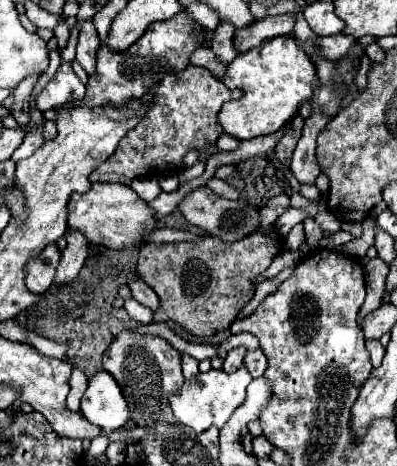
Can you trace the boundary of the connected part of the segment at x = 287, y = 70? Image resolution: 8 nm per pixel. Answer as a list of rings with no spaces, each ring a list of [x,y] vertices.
[[[278,36],[264,40],[260,46],[240,52],[222,78],[228,88],[244,90],[240,100],[230,100],[218,112],[222,130],[238,140],[266,136],[280,130],[288,120],[298,114],[300,104],[312,98],[312,88],[318,84],[314,64],[296,46],[290,36]]]

